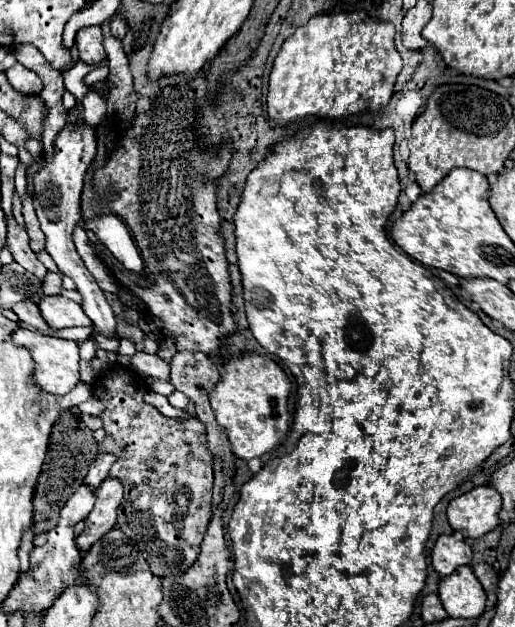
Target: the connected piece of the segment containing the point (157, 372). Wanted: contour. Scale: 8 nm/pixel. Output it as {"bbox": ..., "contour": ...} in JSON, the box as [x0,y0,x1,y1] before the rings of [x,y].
{"bbox":[131,351,169,379],"contour":[[[138,351],[132,356],[131,364],[141,375],[153,377],[153,379],[169,379],[169,363],[163,361],[157,354]]]}

